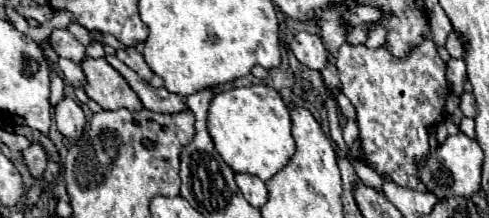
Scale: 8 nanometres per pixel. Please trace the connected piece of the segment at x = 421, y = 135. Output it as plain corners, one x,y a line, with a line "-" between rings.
426,36
410,48
406,58
394,56
386,46
368,48
366,44
342,44
336,60
342,94
350,98
358,112
362,152
370,166
392,178
398,186
424,192
416,178
416,162
430,154
428,132
444,118
444,100
450,92
446,82
446,62
438,56
436,44

